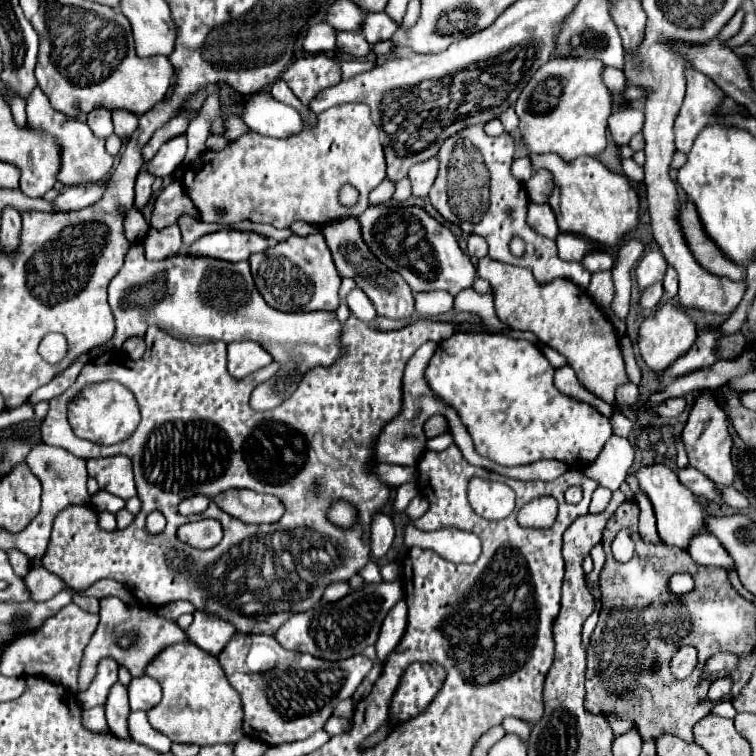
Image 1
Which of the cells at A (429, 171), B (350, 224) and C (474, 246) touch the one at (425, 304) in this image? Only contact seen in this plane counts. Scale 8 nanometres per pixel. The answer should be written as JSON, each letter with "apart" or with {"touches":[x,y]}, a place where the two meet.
{"A":"apart","B":{"touches":[414,302]},"C":"apart"}

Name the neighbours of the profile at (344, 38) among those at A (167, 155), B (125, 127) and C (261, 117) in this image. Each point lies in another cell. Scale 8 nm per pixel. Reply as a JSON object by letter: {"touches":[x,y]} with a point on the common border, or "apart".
{"A":"apart","B":"apart","C":"apart"}

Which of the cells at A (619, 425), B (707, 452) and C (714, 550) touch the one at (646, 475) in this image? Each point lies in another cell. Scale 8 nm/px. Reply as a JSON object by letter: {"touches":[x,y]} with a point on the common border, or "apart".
{"A":"apart","B":"apart","C":{"touches":[694,538]}}

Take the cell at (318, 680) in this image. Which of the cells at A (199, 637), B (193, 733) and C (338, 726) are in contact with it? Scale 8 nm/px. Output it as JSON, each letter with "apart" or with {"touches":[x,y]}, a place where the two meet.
{"A":{"touches":[226,644]},"B":{"touches":[236,691]},"C":{"touches":[326,722]}}

